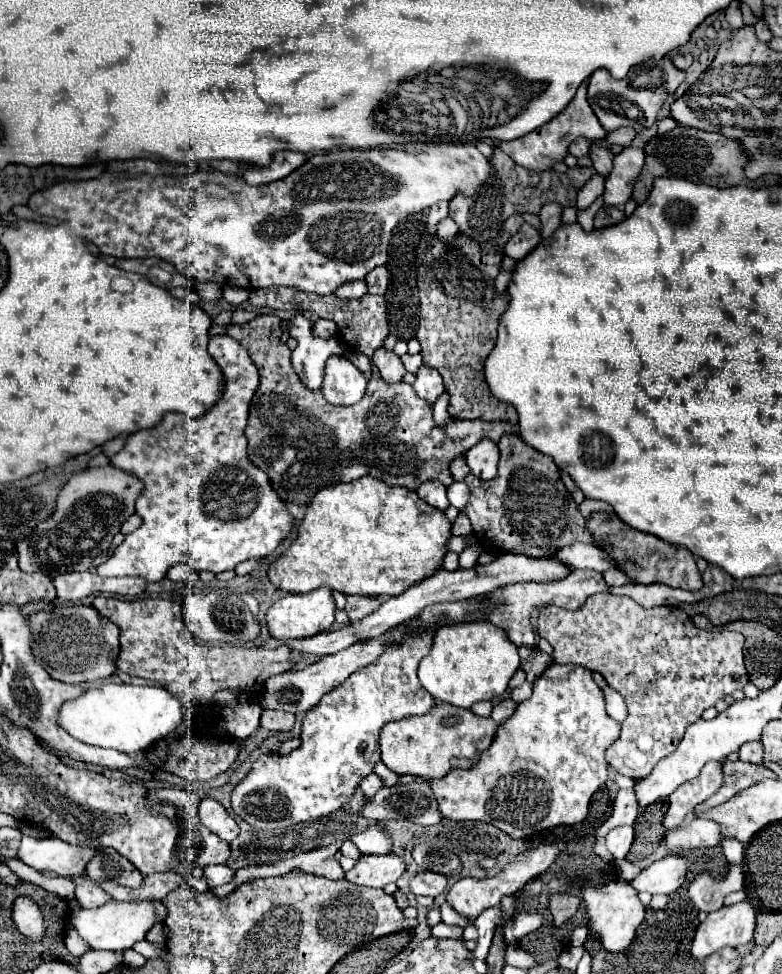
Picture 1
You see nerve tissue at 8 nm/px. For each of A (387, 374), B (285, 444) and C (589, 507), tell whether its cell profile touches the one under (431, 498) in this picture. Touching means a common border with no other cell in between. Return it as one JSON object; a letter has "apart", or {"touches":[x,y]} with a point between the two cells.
{"A":"apart","B":{"touches":[430,480]},"C":"apart"}

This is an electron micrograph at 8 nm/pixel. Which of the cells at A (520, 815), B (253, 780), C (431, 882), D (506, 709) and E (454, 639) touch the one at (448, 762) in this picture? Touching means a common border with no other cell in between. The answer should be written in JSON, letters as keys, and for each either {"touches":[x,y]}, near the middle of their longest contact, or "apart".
{"A":{"touches":[470,766]},"B":{"touches":[398,720]},"C":"apart","D":{"touches":[494,721]},"E":{"touches":[453,704]}}

